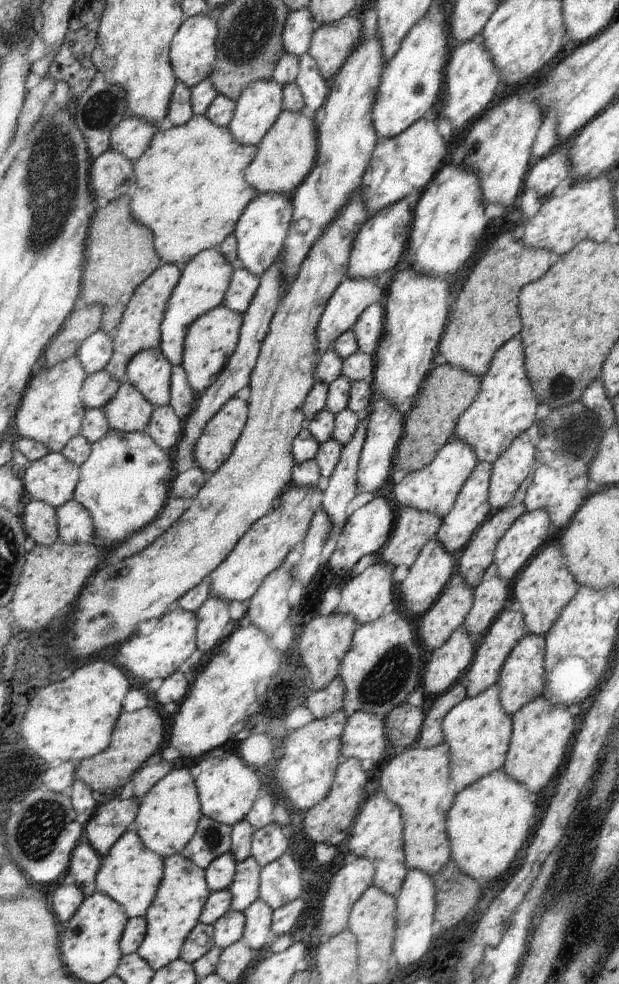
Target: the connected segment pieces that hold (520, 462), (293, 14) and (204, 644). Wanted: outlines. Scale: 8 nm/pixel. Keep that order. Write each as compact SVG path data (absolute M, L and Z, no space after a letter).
M526 433L514 440L506 454L491 470L490 505L493 513L502 511L518 494L519 486L537 466L537 447Z
M310 7L290 11L284 28L286 50L298 57L309 53L317 29L317 22Z
M213 595L196 613L198 616L198 649L201 652L211 652L225 638L229 638L238 623L233 620L230 604L222 598Z

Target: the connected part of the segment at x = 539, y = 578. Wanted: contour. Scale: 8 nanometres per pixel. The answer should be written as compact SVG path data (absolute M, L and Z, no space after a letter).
M549 545L531 559L531 562L521 571L514 586L513 605L524 614L529 634L545 637L558 622L566 606L578 594L580 587L568 567L561 546Z

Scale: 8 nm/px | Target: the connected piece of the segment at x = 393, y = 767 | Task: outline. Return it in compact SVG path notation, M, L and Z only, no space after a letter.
M445 742L438 747L423 749L420 746L411 746L389 761L381 774L381 792L402 808L404 831L404 848L407 864L410 869L426 872L428 875L437 875L452 858L451 839L447 832L447 821L451 808L454 807L457 794L453 790L450 759L450 748Z

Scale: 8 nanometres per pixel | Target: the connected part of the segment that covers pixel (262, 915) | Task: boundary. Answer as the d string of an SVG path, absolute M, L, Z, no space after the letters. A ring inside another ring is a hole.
M263 899L254 902L247 910L246 931L243 940L252 948L261 950L274 937L272 932L274 908L271 908Z

